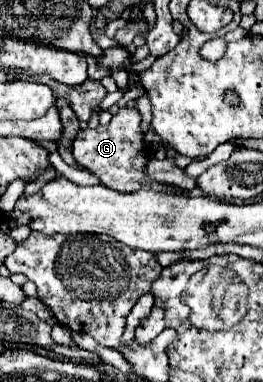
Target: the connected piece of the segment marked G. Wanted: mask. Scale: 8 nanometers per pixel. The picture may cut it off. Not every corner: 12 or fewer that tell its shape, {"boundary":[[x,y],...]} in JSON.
{"boundary":[[137,108],[72,143],[101,184],[135,192],[165,186],[145,176],[149,160]]}

